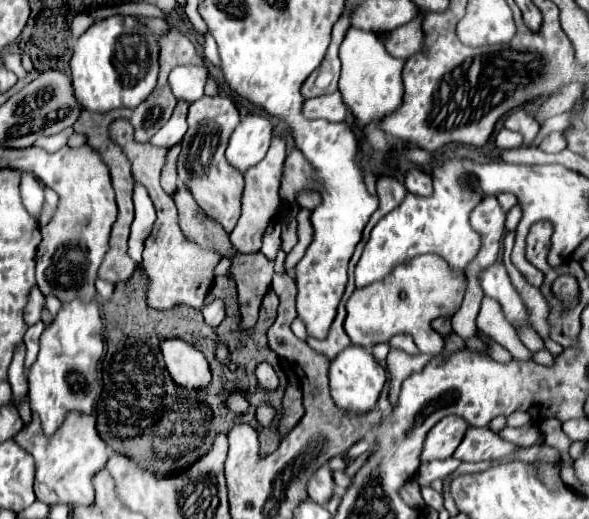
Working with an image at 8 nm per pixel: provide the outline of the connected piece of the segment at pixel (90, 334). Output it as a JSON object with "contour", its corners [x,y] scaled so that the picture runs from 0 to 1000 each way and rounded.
{"contour":[[[115,582],[105,586],[92,620],[68,647],[68,678],[48,721],[51,740],[51,786],[65,798],[71,813],[71,829],[78,840],[92,840],[92,832],[112,809],[112,798],[136,794],[156,798],[163,767],[173,748],[163,732],[166,697],[177,678],[177,624],[170,613],[166,582]]]}

